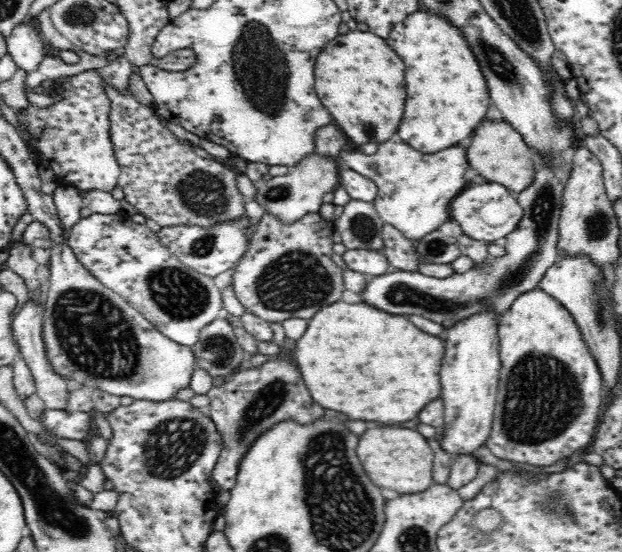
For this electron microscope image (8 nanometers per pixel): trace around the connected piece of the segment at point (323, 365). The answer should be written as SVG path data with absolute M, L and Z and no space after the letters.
M337 301L319 308L319 312L308 320L307 330L290 353L298 364L313 400L323 408L343 412L355 420L385 424L409 422L441 394L439 370L443 364L445 341L419 330L405 316L393 316L363 301L354 304Z

